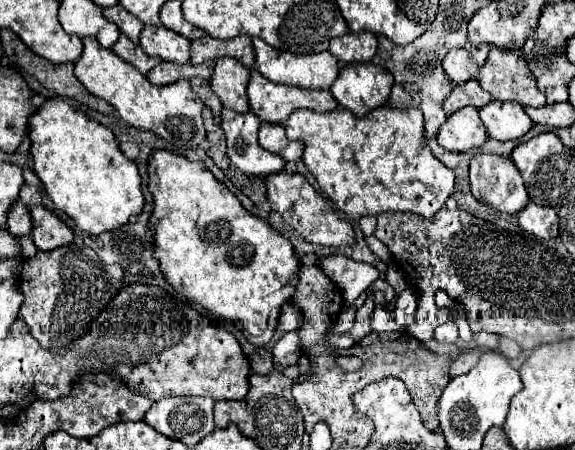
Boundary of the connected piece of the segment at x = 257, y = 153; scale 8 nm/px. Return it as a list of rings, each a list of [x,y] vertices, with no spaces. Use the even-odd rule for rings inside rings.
[[[223,108],[221,112],[221,128],[227,140],[227,154],[231,162],[245,174],[267,176],[273,172],[281,172],[285,162],[279,154],[267,152],[257,142],[257,128],[261,120],[253,114],[239,114]]]

